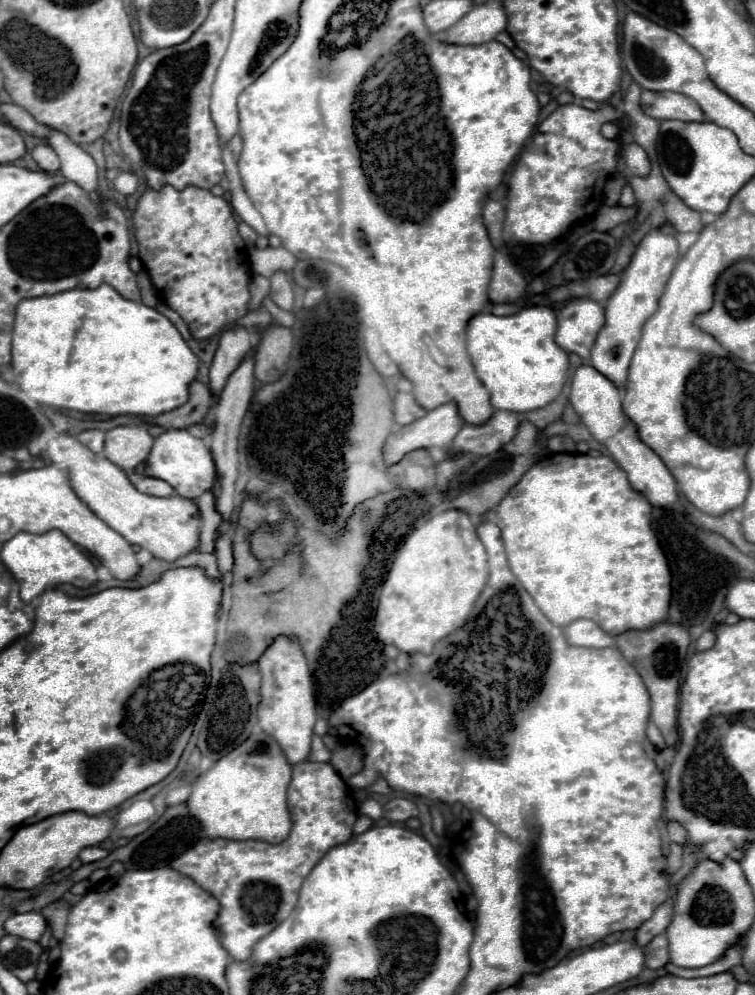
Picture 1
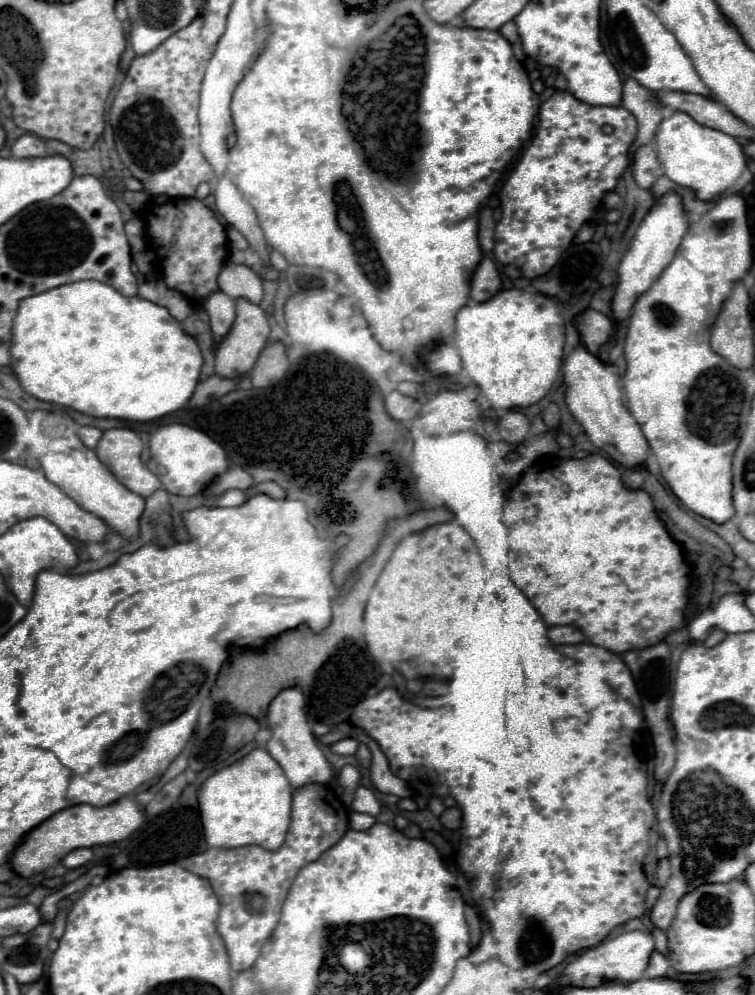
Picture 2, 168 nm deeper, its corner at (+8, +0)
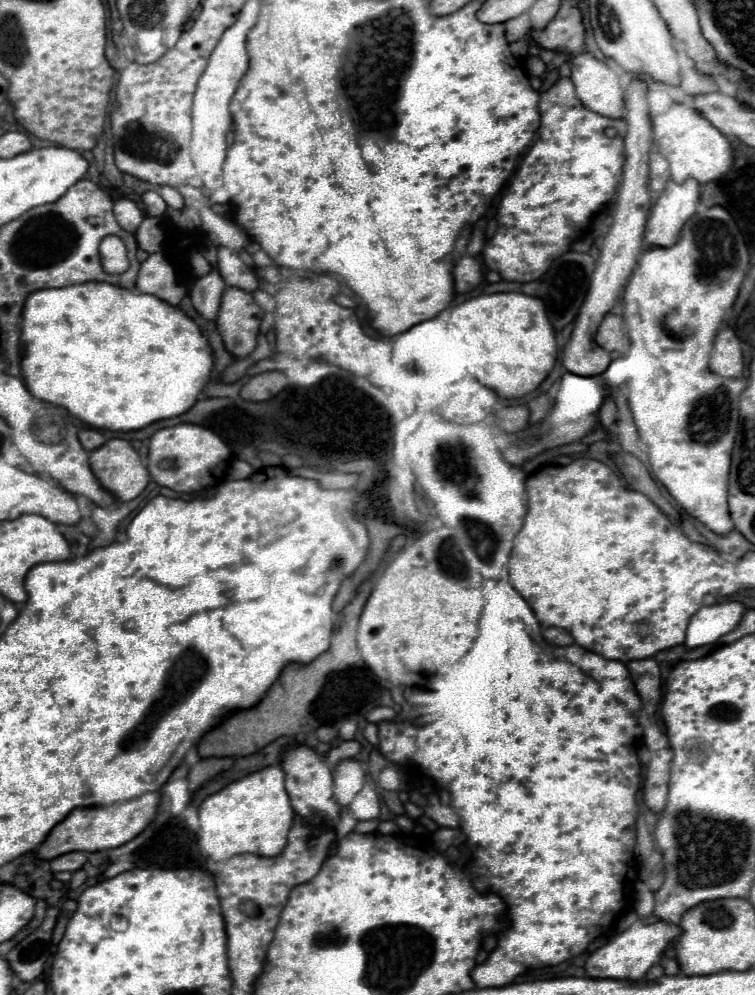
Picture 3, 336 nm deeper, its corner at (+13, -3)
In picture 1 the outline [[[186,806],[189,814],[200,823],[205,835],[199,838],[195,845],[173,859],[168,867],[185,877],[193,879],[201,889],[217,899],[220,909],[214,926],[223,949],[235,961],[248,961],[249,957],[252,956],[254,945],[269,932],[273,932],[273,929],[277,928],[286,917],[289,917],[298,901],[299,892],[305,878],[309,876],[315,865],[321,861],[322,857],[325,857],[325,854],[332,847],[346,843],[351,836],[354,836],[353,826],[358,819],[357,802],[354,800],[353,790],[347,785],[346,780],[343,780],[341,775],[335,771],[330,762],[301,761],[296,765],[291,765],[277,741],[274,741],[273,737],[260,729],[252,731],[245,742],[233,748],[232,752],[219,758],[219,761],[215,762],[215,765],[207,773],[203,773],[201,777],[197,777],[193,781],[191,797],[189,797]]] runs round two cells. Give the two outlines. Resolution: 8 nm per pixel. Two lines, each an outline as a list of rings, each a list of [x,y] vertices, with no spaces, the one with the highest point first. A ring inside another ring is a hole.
[[[256,729],[245,742],[219,758],[207,773],[193,781],[186,806],[211,839],[260,840],[279,844],[289,836],[292,826],[287,807],[291,779],[292,765],[283,749],[268,733]]]
[[[301,761],[292,765],[292,779],[287,790],[287,807],[292,826],[289,836],[279,844],[260,840],[211,839],[204,835],[195,845],[171,861],[168,867],[193,879],[201,889],[217,899],[220,909],[214,922],[223,949],[235,961],[248,961],[254,945],[292,913],[305,878],[332,847],[349,841],[358,819],[353,790],[330,762]]]

